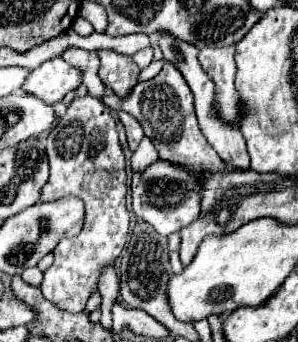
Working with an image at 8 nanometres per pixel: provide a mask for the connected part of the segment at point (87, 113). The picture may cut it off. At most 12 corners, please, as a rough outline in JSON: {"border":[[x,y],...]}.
{"border":[[98,97],[48,135],[42,203],[78,195],[42,295],[80,313],[128,237],[126,167]]}

